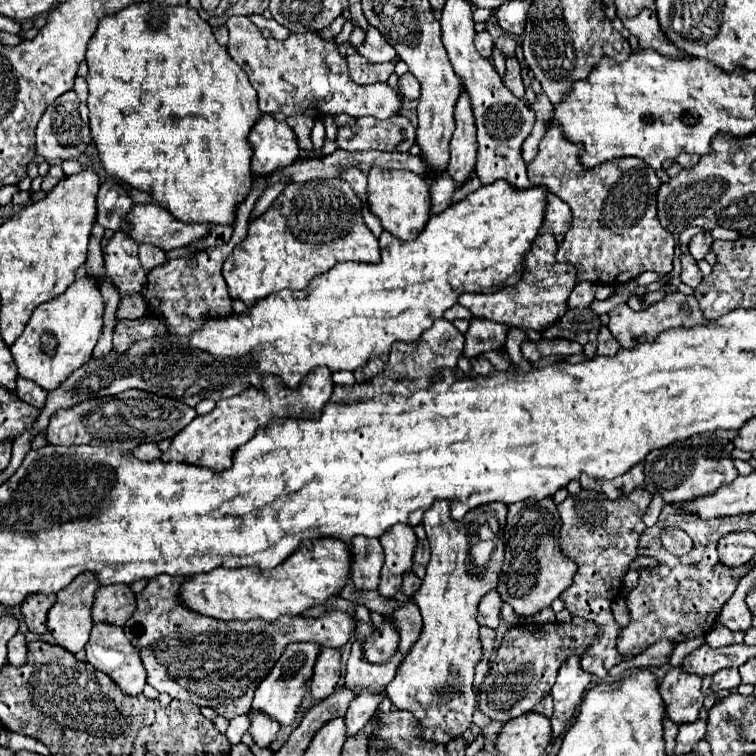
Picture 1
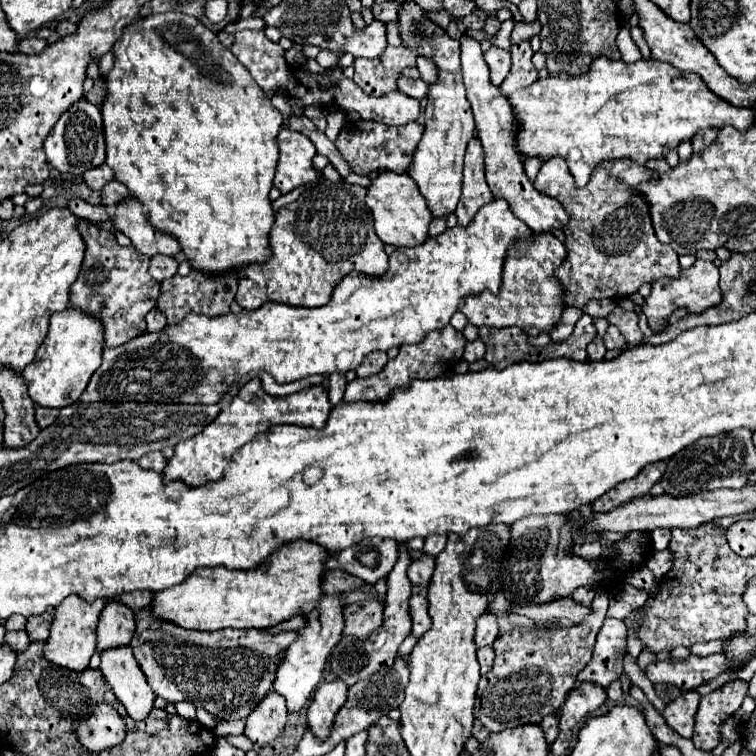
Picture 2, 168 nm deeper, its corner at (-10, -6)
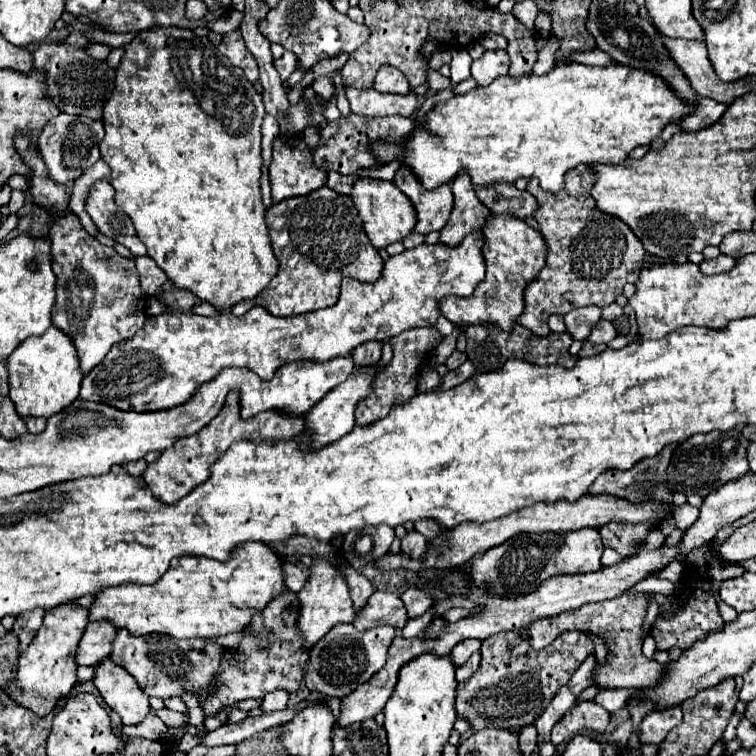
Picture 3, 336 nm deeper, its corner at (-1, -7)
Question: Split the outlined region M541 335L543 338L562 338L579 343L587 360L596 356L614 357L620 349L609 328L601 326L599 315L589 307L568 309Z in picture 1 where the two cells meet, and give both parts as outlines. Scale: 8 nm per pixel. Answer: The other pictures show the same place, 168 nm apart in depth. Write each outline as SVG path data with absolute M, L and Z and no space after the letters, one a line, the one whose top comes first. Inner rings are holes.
M574 308L568 309L561 319L553 326L544 329L541 333L543 338L562 338L575 341L583 347L587 360L596 357L598 335L601 330L599 315L593 309Z
M601 326L598 335L598 346L596 356L614 357L620 349L618 341L613 337L611 331L606 326Z

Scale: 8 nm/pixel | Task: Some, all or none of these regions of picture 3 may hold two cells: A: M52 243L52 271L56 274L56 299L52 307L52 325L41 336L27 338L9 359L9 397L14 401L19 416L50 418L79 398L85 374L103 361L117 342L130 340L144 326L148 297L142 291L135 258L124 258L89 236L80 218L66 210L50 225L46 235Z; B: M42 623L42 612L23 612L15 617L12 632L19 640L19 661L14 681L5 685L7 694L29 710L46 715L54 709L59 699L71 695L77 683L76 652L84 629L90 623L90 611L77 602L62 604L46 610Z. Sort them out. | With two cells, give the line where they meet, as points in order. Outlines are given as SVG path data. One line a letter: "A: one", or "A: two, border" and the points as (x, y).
A: two, border (52, 325), (55, 325), (73, 339), (77, 350), (79, 366), (84, 375)
B: two, border (42, 623), (28, 647), (19, 653)

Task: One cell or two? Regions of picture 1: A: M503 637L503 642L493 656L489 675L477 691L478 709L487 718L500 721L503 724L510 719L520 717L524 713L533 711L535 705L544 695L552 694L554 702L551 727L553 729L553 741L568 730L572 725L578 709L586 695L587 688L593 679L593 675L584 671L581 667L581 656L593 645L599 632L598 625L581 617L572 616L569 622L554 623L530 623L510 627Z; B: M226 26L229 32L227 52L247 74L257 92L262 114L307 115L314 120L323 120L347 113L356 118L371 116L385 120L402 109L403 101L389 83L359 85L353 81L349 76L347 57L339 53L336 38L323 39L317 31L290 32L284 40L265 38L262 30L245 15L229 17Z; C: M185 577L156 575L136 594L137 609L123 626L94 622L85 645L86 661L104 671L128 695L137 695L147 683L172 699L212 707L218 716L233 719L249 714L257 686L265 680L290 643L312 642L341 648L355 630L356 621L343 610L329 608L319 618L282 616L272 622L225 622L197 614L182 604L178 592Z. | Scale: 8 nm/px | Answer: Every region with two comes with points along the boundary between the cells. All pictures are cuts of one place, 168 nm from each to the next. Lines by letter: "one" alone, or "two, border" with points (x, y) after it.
A: two, border (580, 656), (571, 654), (560, 665), (552, 684), (551, 692)
B: one
C: two, border (122, 626), (125, 637), (140, 657), (141, 664), (145, 670), (146, 682)

